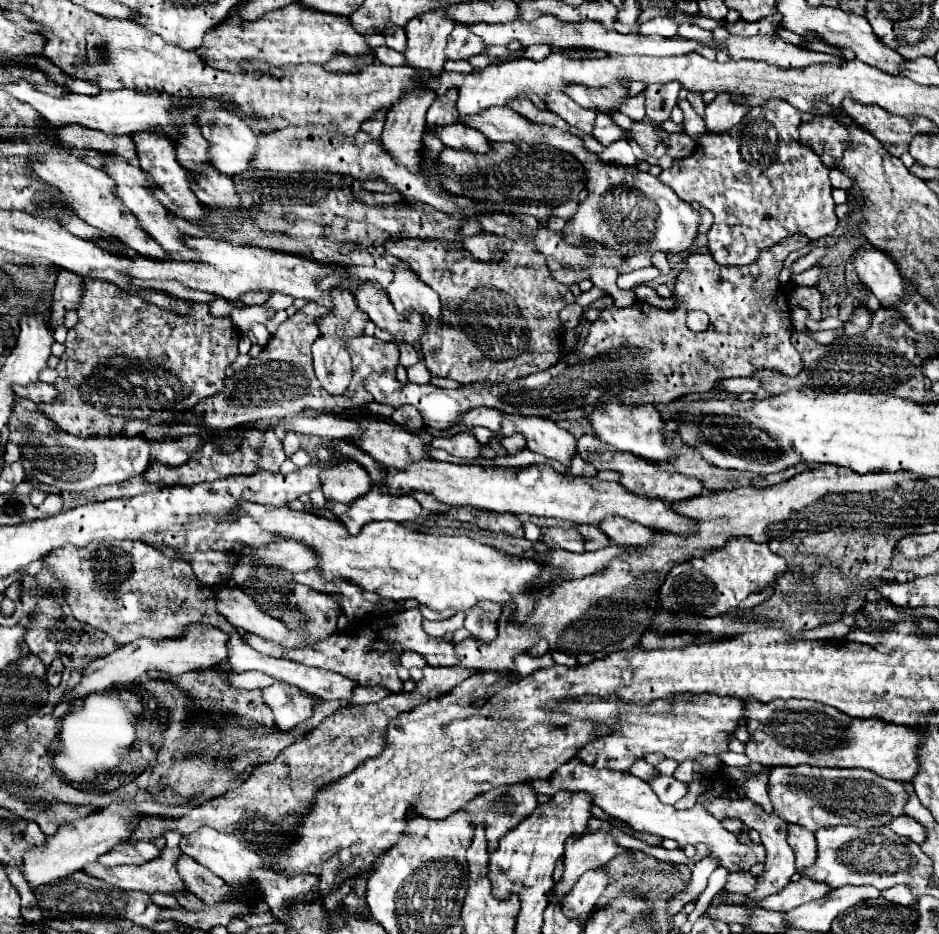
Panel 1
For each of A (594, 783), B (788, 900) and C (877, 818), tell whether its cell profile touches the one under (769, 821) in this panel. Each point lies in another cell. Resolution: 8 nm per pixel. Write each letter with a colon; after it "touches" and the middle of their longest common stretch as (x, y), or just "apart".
A: touches (710, 810)
B: touches (778, 891)
C: touches (781, 817)

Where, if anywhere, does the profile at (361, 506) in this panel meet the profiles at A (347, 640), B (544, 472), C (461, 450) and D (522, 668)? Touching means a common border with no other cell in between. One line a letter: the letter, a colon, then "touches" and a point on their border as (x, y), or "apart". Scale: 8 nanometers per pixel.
A: apart
B: touches (398, 492)
C: apart
D: apart

